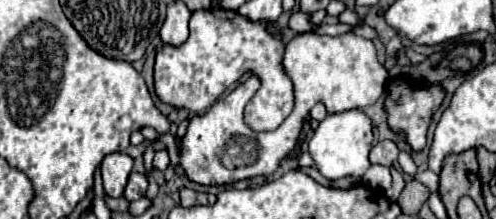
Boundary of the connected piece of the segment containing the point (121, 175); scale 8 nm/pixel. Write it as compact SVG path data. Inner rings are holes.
M121 152L109 154L103 160L101 174L103 174L103 188L105 188L107 196L111 196L111 198L123 196L131 168L133 168L133 158L129 158L127 154L121 154Z

